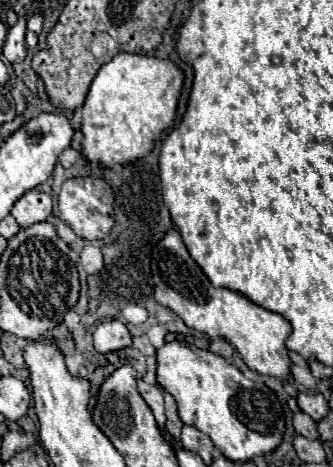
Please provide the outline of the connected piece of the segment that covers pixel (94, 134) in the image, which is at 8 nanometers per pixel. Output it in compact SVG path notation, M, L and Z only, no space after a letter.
M118 53L110 63L100 67L82 107L84 157L104 167L146 157L154 149L156 139L172 127L178 107L176 89L182 87L184 73L174 61L154 55Z

